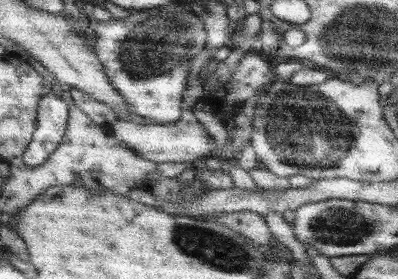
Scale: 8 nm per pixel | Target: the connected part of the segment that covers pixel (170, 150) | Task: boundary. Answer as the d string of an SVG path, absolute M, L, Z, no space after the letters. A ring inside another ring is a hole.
M202 50L190 62L190 76L188 76L188 86L190 88L186 90L186 96L184 96L188 100L188 104L184 104L184 108L182 108L180 122L170 124L170 126L166 126L166 124L152 124L152 122L146 124L146 126L140 126L140 124L134 124L134 122L118 120L116 124L112 124L114 134L122 142L126 142L128 146L132 146L138 154L142 154L144 158L154 160L158 164L162 164L162 162L188 162L188 164L192 164L194 160L204 158L204 156L208 156L208 158L210 156L220 156L220 150L216 146L216 140L212 138L212 134L206 130L206 126L194 114L194 106L202 98L206 98L206 90L204 90L204 86L200 82L196 82L196 74L200 72L202 64L206 64L208 58L210 58L210 54L206 50Z

